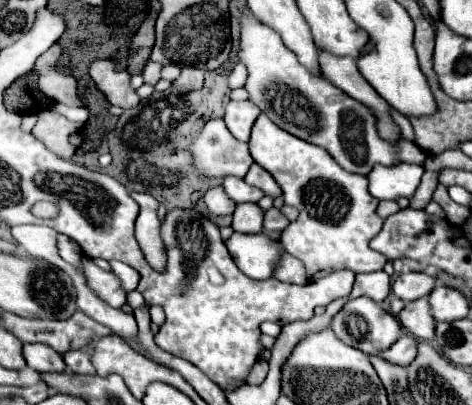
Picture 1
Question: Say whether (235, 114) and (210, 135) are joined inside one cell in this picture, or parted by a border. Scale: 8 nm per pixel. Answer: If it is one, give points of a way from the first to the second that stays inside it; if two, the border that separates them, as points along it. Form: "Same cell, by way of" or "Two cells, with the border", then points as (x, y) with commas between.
Two cells, with the border (223, 119), (226, 127), (228, 127), (230, 133), (236, 139), (239, 139), (241, 142), (248, 142)

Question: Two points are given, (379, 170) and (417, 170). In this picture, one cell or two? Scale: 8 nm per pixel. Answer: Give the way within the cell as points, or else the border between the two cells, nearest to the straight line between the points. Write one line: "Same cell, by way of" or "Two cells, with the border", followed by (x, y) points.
Same cell, by way of (398, 174)

